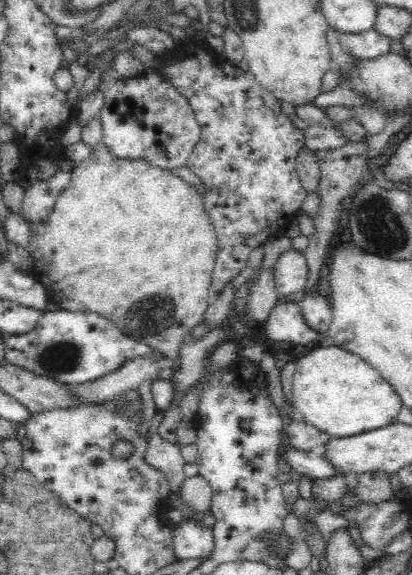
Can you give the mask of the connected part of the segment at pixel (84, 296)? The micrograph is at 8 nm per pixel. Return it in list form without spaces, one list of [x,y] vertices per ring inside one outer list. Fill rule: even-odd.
[[[103,143],[92,148],[88,158],[75,163],[72,169],[72,179],[69,185],[57,198],[53,211],[49,217],[37,222],[30,222],[30,238],[27,251],[30,257],[31,270],[39,283],[43,284],[49,301],[58,303],[61,308],[70,312],[95,312],[112,321],[123,332],[133,339],[156,349],[169,359],[177,359],[177,351],[182,347],[184,339],[190,331],[201,323],[212,302],[209,287],[211,287],[212,273],[217,253],[217,234],[213,228],[209,213],[203,208],[201,194],[197,188],[173,175],[171,171],[159,169],[145,160],[134,160],[127,157],[121,159],[113,155]]]

